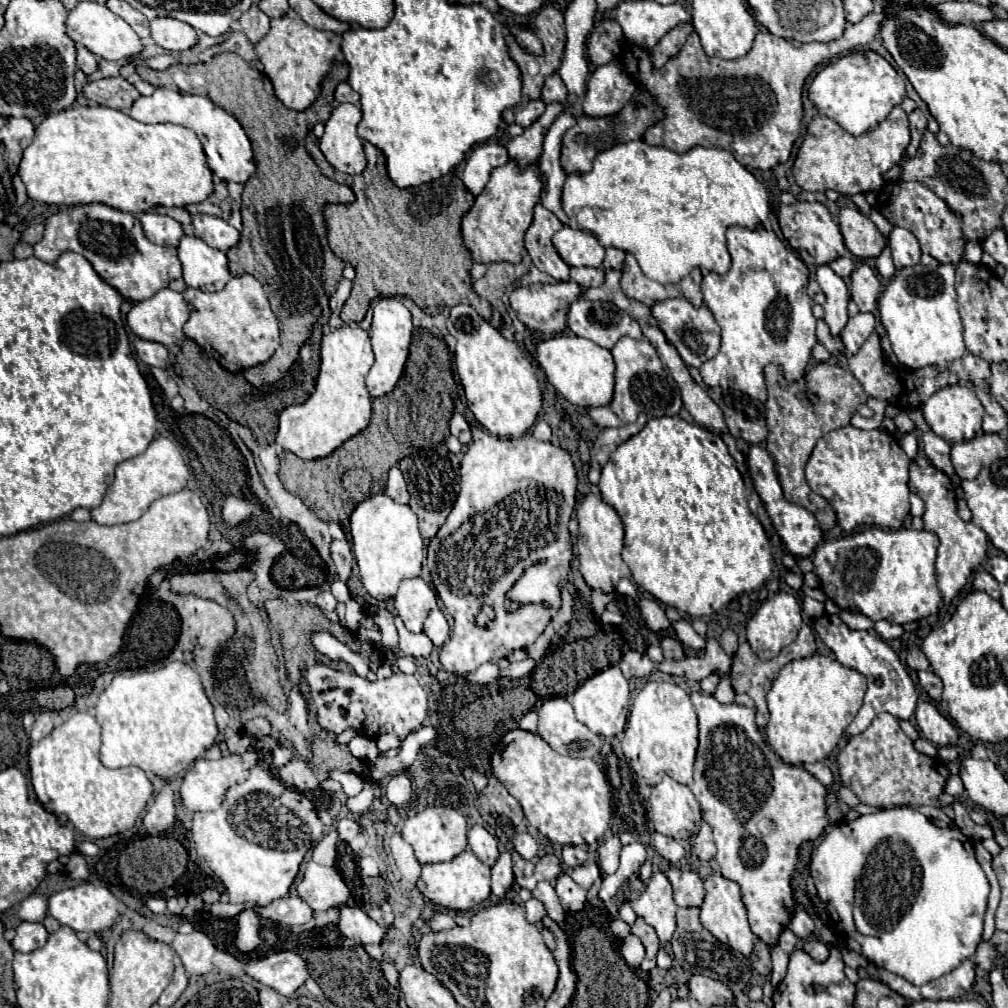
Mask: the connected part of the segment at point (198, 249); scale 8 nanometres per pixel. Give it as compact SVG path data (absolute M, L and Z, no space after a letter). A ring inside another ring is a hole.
M183 236L177 250L187 286L203 292L217 292L231 280L225 252L207 246L201 238Z

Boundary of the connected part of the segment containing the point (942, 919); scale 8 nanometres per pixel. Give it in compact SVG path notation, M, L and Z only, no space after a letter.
M901 806L893 810L879 810L875 814L863 814L855 822L841 822L833 826L833 830L813 852L811 876L817 886L817 896L827 904L833 926L843 934L845 944L849 946L851 942L857 942L861 954L867 956L875 966L881 966L915 986L949 974L963 960L971 958L977 950L977 944L981 942L989 882L975 858L973 844L967 836L961 834L959 828L939 828L915 808Z

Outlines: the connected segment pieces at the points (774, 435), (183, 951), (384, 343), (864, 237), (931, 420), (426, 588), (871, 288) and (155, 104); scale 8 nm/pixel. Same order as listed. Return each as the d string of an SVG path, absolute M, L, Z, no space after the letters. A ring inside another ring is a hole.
M817 362L801 382L787 382L781 370L771 364L765 368L765 382L769 390L769 398L765 402L767 428L769 428L765 448L775 460L775 470L783 488L783 496L787 502L803 506L805 510L813 512L821 530L829 532L837 524L835 512L823 496L815 494L807 486L803 470L817 440L825 436L825 432L847 426L857 406L865 402L863 384L851 372L825 362Z
M203 932L177 934L173 948L181 958L187 976L203 976L213 970L213 942Z
M379 298L377 304L373 306L372 324L369 329L369 338L375 352L375 364L367 376L367 390L373 398L389 394L395 388L397 380L401 378L409 354L411 332L413 332L411 312L397 298Z
M845 206L839 212L839 228L847 250L857 258L877 258L885 246L885 238L877 226L857 208Z
M963 386L941 388L923 404L923 416L925 416L927 424L931 426L931 430L951 444L963 442L963 438L971 440L973 436L983 434L981 432L983 414L985 414L985 408L979 402L979 398L975 396L975 392L969 390L969 388L963 388Z
M409 578L401 582L393 604L405 628L409 632L421 632L429 610L437 606L437 594L423 578Z
M863 264L851 274L851 300L859 306L861 312L873 312L877 308L877 300L881 294L881 282L873 268Z
M157 88L153 96L141 96L139 100L135 100L129 116L143 124L171 122L193 130L202 143L209 168L215 176L225 182L245 184L255 172L253 150L245 130L231 114L215 106L207 96L193 96L193 94L183 94L167 88Z

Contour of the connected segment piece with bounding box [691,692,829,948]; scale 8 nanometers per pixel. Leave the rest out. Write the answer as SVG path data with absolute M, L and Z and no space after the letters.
M691 692L691 702L699 716L699 748L691 792L701 806L703 818L713 828L713 840L717 844L715 860L721 874L729 880L735 880L741 888L751 932L773 948L795 910L791 874L795 872L797 850L805 840L817 840L829 826L825 806L829 790L803 766L785 764L765 744L751 708L737 704L725 706L703 692Z

